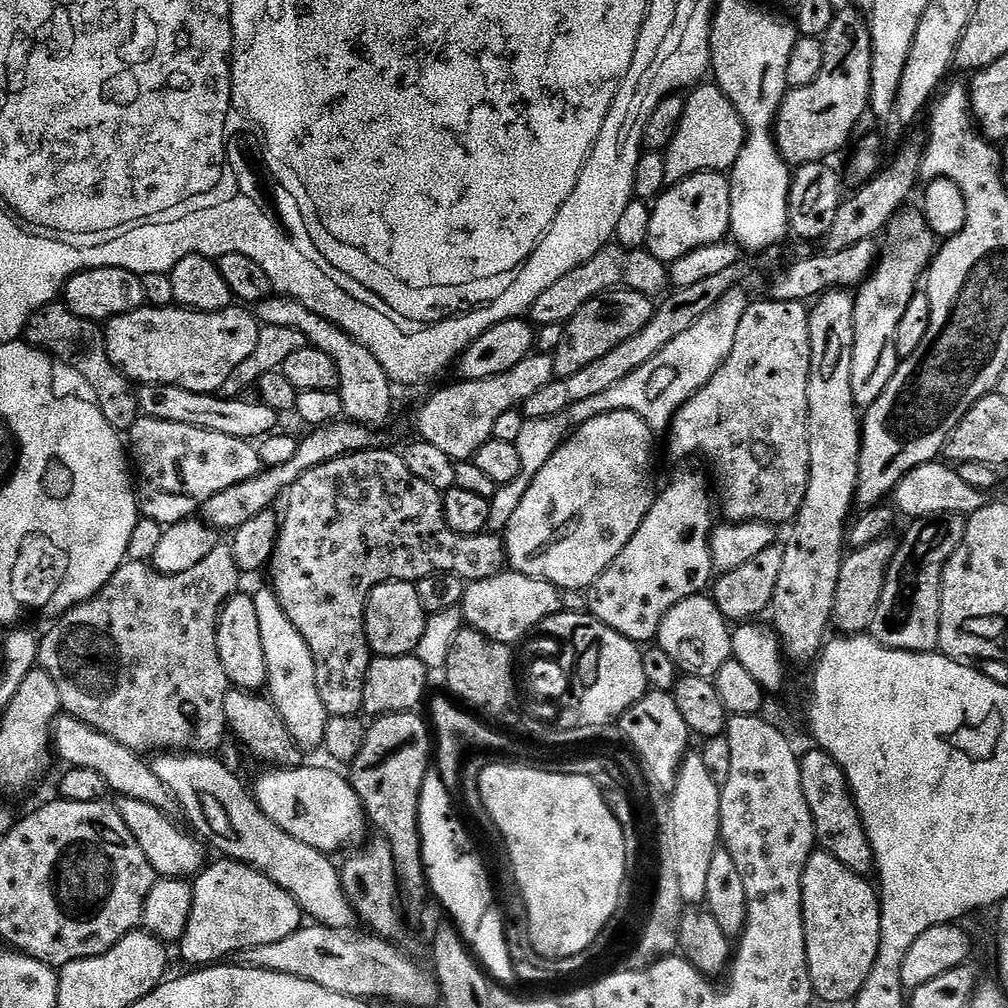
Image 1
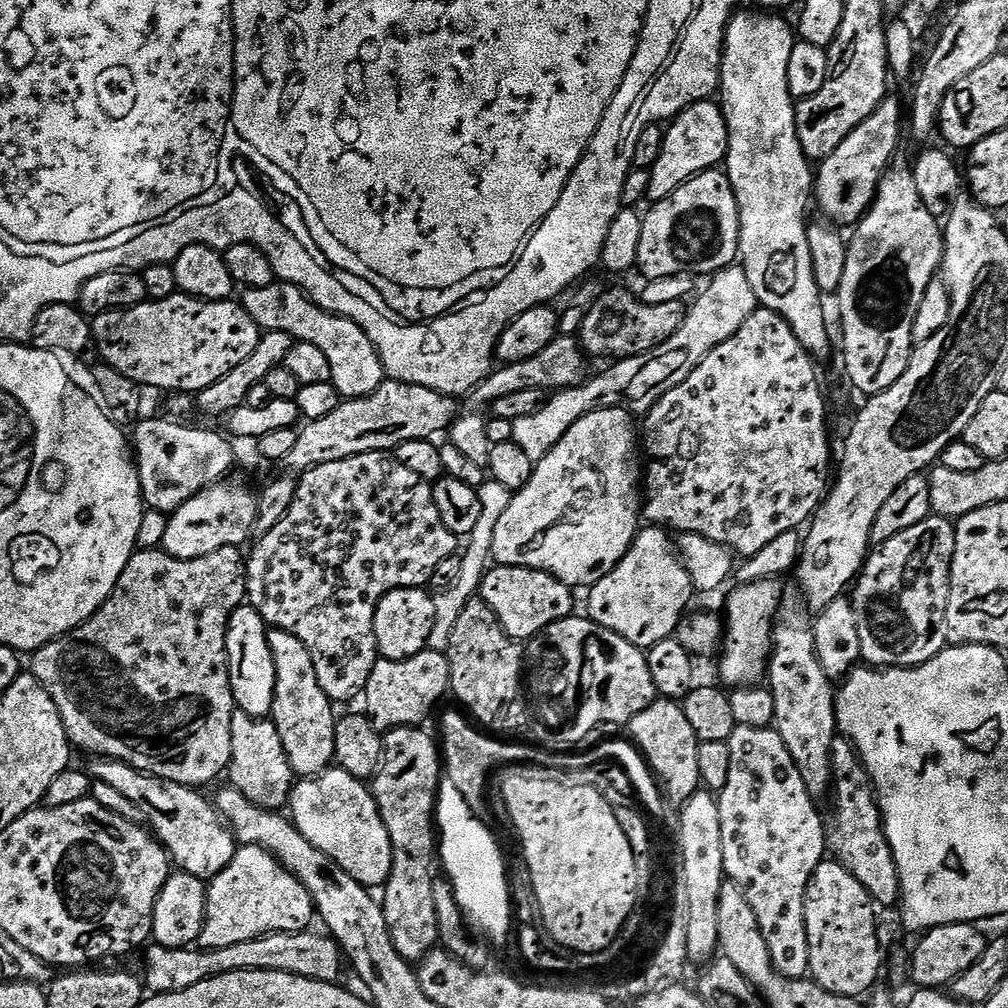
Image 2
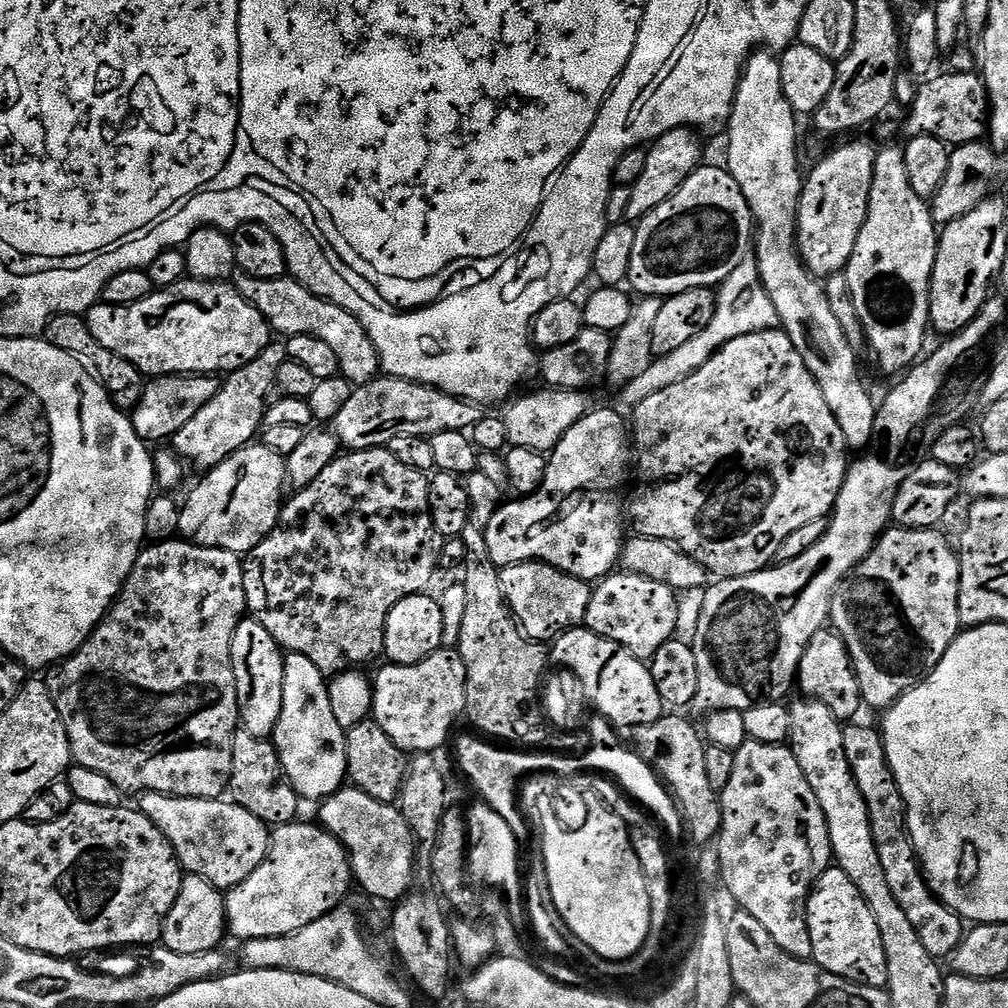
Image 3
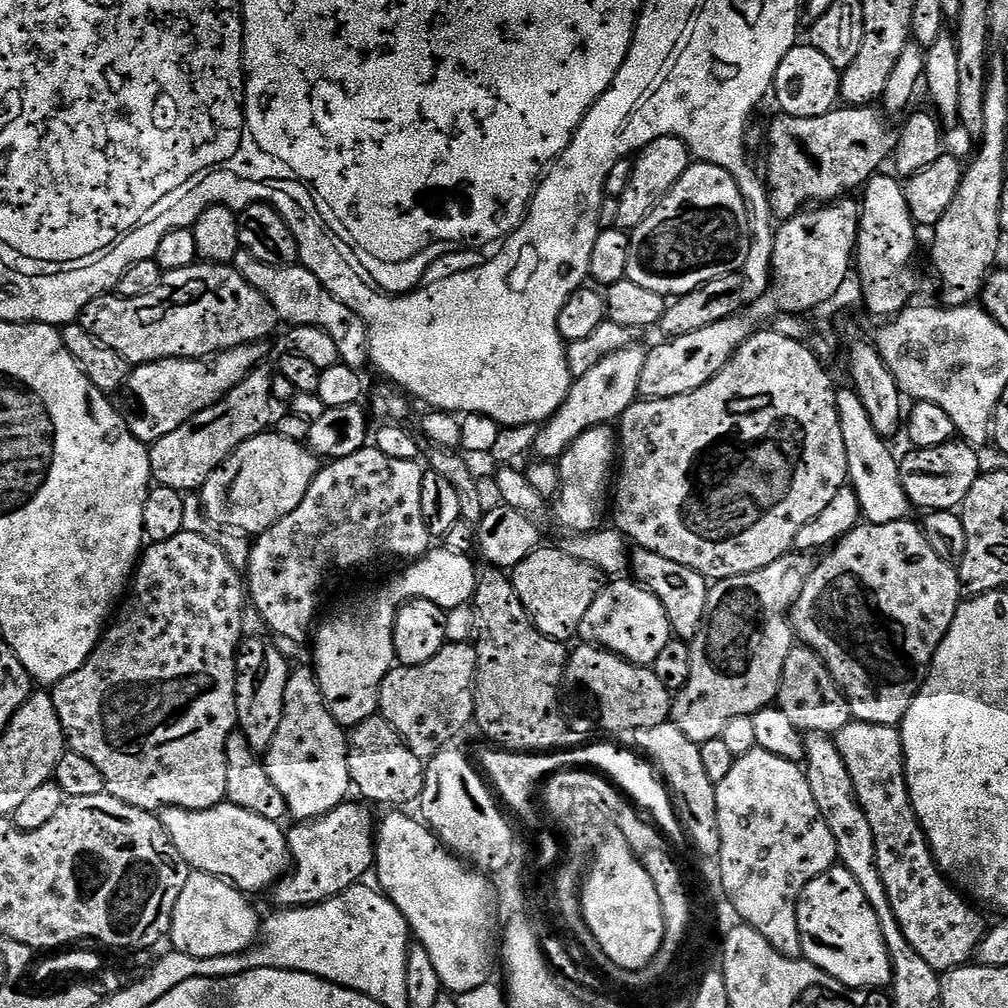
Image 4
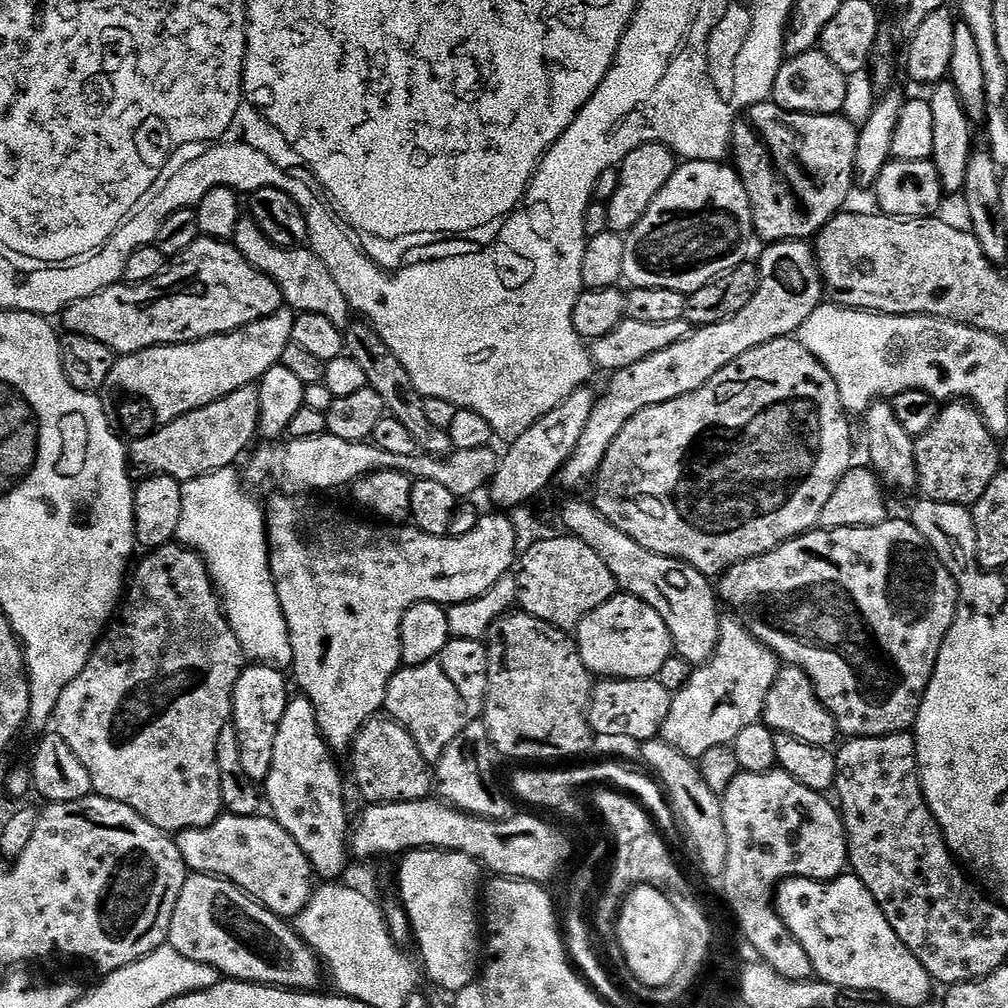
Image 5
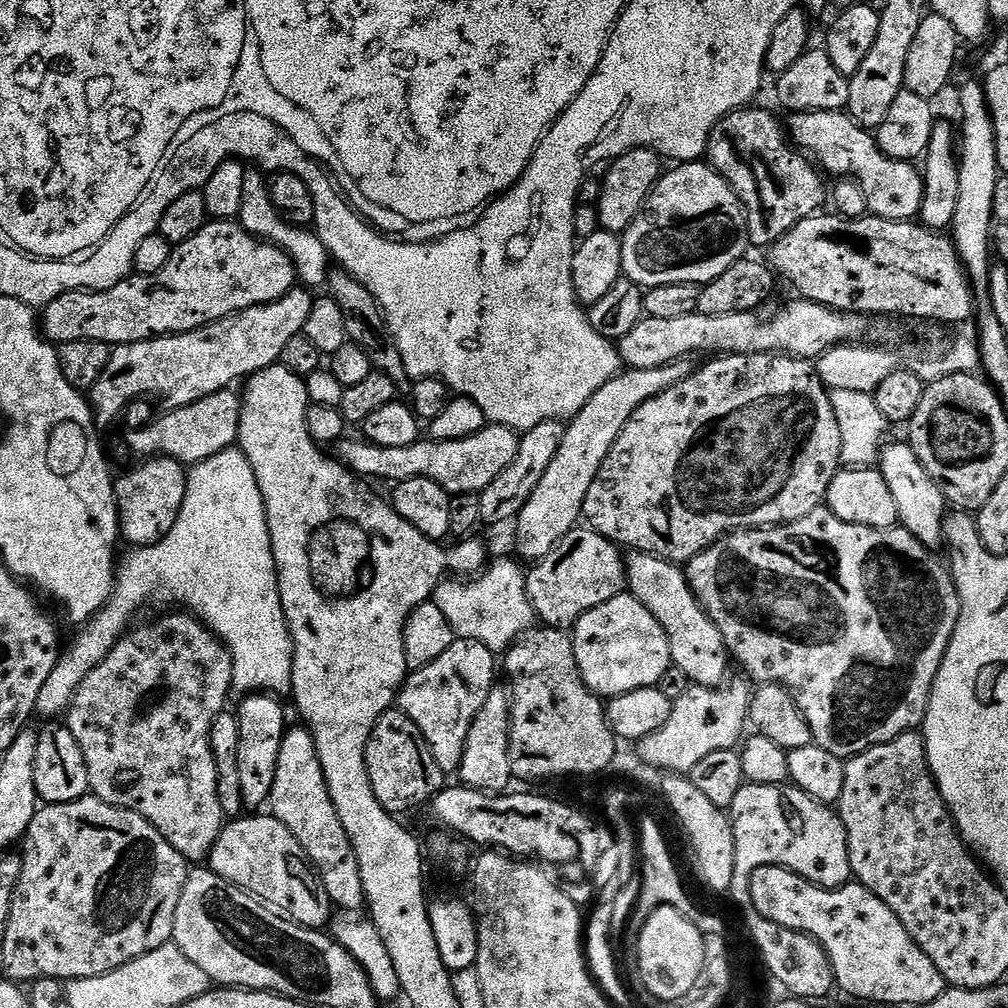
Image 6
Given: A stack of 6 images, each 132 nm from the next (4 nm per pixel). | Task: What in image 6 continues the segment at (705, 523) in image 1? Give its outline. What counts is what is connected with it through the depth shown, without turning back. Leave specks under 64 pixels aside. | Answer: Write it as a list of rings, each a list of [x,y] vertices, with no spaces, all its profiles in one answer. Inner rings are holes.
[[[630,594],[615,596],[610,598],[610,602],[602,602],[602,606],[594,606],[594,610],[586,610],[586,614],[576,619],[570,635],[578,670],[589,690],[601,698],[630,694],[630,690],[655,688],[659,685],[662,674],[666,674],[666,670],[672,667],[666,630],[662,630],[662,626],[658,626],[658,618],[654,618],[654,614],[650,614],[650,610],[646,610],[646,606],[642,606],[642,602],[638,602],[638,598]]]

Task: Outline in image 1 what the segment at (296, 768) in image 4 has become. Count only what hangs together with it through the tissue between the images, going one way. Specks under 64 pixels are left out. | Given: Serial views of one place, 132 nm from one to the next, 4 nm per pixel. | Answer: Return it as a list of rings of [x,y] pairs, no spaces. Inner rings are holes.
[[[264,586],[260,593],[255,593],[254,610],[258,610],[258,631],[262,633],[262,654],[266,654],[266,670],[268,671],[267,695],[278,710],[290,738],[297,749],[319,749],[324,743],[326,722],[329,714],[326,706],[322,706],[322,698],[318,694],[318,678],[314,670],[314,658],[310,646],[306,646],[306,638],[294,630],[294,622],[286,618],[286,612],[278,602],[271,587]]]

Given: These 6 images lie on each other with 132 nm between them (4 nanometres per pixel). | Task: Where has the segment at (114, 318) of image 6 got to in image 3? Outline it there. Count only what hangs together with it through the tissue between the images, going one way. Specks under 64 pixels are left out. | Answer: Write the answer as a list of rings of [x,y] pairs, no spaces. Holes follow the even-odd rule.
[[[183,278],[168,288],[154,290],[146,298],[142,298],[142,302],[134,302],[130,306],[114,306],[113,304],[98,302],[93,308],[88,309],[86,319],[88,321],[90,334],[94,334],[94,338],[99,344],[106,346],[106,350],[117,352],[119,356],[126,358],[126,362],[133,364],[135,368],[148,378],[237,372],[242,366],[246,366],[246,362],[254,362],[254,358],[258,358],[258,354],[262,354],[262,350],[266,350],[268,345],[273,343],[274,340],[274,333],[272,327],[268,324],[268,319],[266,319],[235,286],[231,283],[218,280],[194,280],[191,278]]]

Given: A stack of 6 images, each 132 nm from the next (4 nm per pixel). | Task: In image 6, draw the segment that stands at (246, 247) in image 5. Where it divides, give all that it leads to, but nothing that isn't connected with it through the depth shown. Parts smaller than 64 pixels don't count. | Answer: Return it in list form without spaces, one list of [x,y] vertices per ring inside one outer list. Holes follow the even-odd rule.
[[[246,171],[246,183],[242,186],[242,210],[238,222],[251,236],[256,236],[257,239],[264,240],[267,244],[273,244],[285,252],[290,262],[294,264],[297,281],[303,287],[309,290],[320,290],[327,285],[330,257],[326,246],[311,227],[299,228],[284,220],[284,215],[276,209],[270,198],[268,180],[263,171]]]

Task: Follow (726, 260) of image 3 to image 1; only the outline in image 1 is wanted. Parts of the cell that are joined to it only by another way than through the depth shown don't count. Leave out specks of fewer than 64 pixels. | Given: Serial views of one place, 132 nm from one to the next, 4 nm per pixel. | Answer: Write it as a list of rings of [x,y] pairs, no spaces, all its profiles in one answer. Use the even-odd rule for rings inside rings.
[[[699,172],[677,184],[665,187],[651,205],[650,234],[646,251],[670,266],[678,258],[702,246],[717,244],[730,232],[729,177],[722,172]]]

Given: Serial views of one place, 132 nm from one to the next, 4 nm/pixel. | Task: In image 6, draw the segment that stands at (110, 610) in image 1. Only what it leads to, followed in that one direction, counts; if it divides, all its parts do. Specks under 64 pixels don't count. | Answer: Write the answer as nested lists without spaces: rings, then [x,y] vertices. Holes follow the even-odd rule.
[[[184,610],[169,612],[172,612],[169,616],[160,616],[157,620],[148,620],[145,624],[137,623],[129,627],[114,646],[114,650],[110,650],[110,654],[106,654],[106,658],[102,658],[102,662],[98,662],[98,666],[94,666],[94,670],[90,670],[86,678],[82,678],[82,686],[78,686],[72,703],[68,706],[66,723],[70,734],[74,734],[82,750],[82,758],[86,758],[88,787],[91,795],[115,808],[137,812],[142,818],[146,818],[146,822],[150,822],[150,826],[154,826],[154,830],[158,830],[158,834],[162,834],[162,838],[166,838],[166,842],[170,842],[170,846],[174,846],[174,850],[178,850],[178,854],[182,854],[185,860],[204,862],[211,854],[214,842],[218,842],[226,823],[224,807],[218,794],[218,770],[212,753],[211,734],[212,724],[218,719],[220,713],[225,711],[227,704],[224,703],[227,702],[228,696],[230,697],[232,655],[228,653],[226,645],[195,616]]]

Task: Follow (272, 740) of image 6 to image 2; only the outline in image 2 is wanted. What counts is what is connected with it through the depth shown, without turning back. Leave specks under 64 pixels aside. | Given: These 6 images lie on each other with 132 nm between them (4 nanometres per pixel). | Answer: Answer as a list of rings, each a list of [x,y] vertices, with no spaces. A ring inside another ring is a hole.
[[[241,606],[234,610],[230,618],[226,638],[228,673],[236,708],[261,718],[271,717],[276,693],[276,667],[270,650],[268,633],[269,629],[258,614],[258,610],[254,610],[251,606]]]

